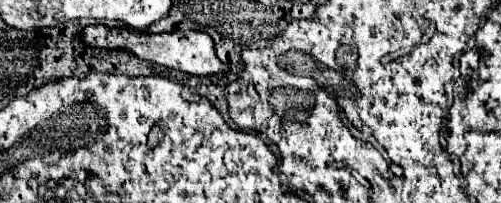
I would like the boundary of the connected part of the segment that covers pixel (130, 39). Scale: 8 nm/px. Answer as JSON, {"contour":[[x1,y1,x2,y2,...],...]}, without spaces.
{"contour":[[89,25,83,29,83,41,91,47,105,47,105,49,129,49,137,57,145,61,153,61,157,65,177,69,189,75,215,75,227,73,229,67,219,61,215,53,215,43,207,33,201,31,173,31,173,33,145,33,131,27,107,27,107,25]]}

